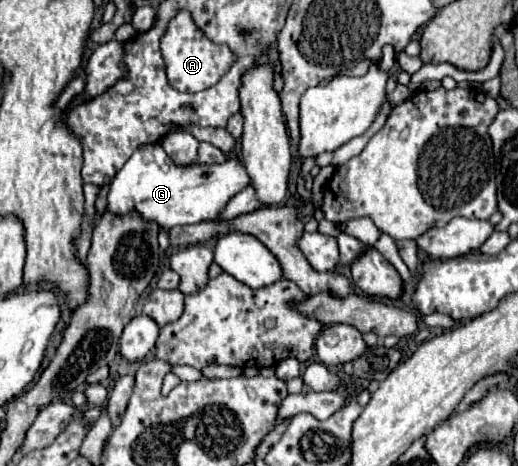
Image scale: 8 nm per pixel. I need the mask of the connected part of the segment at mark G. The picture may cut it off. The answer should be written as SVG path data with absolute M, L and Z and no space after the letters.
M148 143L138 147L126 165L116 173L108 191L108 209L118 215L136 209L144 215L144 219L156 219L160 227L170 229L176 225L220 219L226 203L248 185L248 171L236 157L226 157L226 161L212 165L178 165L166 155L160 143Z

